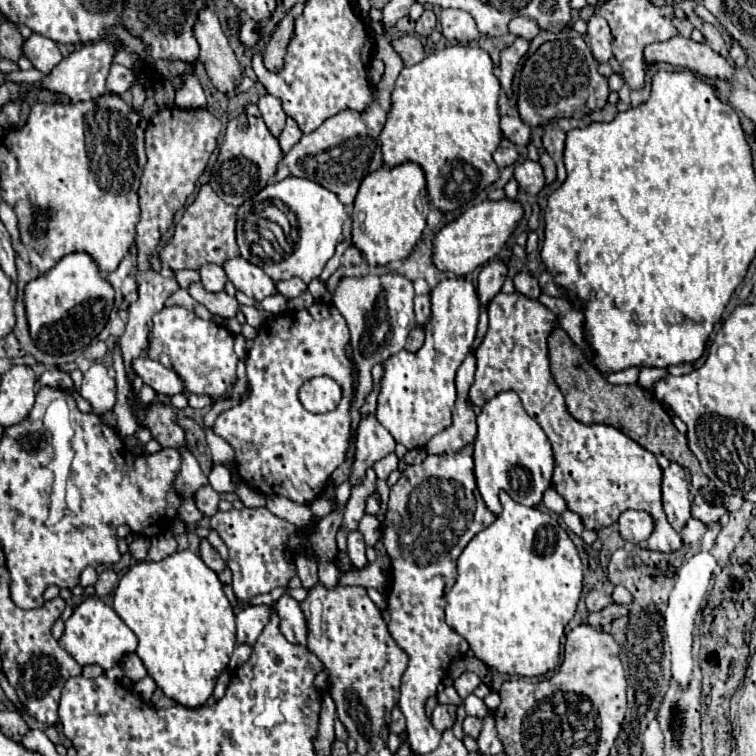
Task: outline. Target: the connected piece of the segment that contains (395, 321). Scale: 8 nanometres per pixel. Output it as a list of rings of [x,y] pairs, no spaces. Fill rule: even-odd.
[[[385,274],[385,276],[363,276],[363,278],[343,278],[333,292],[333,304],[345,318],[351,334],[351,348],[355,360],[359,364],[359,388],[357,400],[351,412],[351,428],[357,430],[359,424],[359,406],[365,396],[373,390],[371,368],[385,358],[403,350],[409,330],[415,326],[413,314],[413,282],[401,274]]]

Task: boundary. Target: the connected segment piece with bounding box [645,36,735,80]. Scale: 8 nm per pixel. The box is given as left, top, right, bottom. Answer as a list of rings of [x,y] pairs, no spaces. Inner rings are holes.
[[[683,36],[647,46],[645,60],[689,68],[691,72],[699,72],[705,78],[731,80],[735,76],[735,66],[731,66],[721,54],[711,50],[707,44],[697,44]]]

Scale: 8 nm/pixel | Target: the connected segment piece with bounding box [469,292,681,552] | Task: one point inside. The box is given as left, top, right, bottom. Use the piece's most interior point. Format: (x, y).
(600, 472)

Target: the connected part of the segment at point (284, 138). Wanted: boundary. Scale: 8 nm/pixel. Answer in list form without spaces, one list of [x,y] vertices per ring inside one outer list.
[[[287,118],[287,124],[285,124],[285,130],[281,132],[279,136],[279,144],[281,144],[281,150],[283,152],[289,152],[293,148],[293,144],[297,144],[301,140],[303,132],[299,130],[297,122],[293,118]]]

